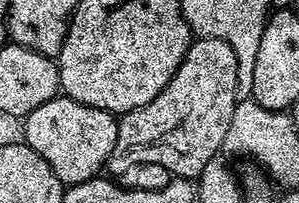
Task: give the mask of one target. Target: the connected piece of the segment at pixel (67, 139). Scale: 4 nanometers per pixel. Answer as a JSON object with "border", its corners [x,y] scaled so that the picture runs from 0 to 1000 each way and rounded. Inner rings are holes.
{"border":[[[194,468],[174,498],[117,527],[77,586],[80,709],[100,714],[184,842],[207,916],[261,911],[301,892],[355,828],[361,773],[385,724],[395,581],[331,527],[291,527],[251,488]]]}

